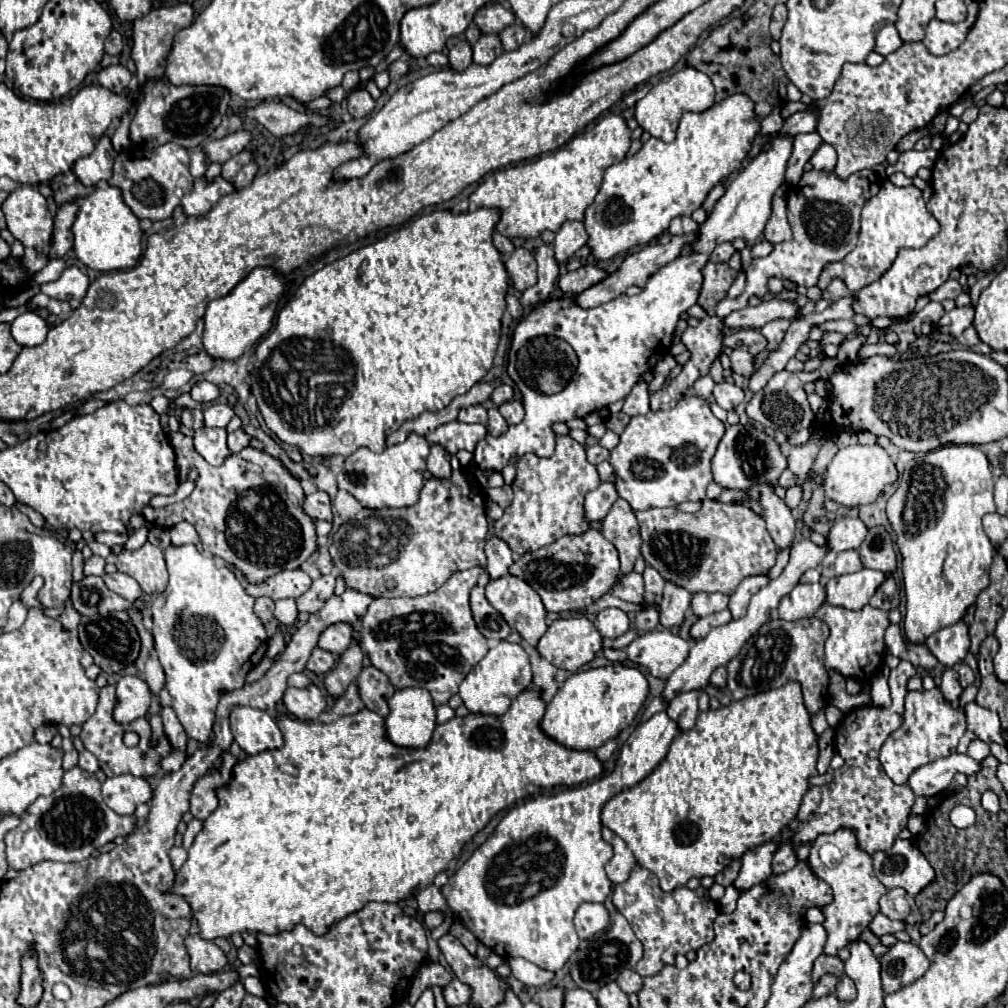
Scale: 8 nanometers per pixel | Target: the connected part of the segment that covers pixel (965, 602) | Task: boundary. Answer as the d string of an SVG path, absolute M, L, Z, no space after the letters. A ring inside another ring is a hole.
M946 444L906 464L900 486L888 500L886 514L904 556L904 632L908 640L924 642L924 636L956 624L988 586L988 572L996 550L982 530L982 516L996 512L992 492L990 460L974 444ZM910 512L926 512L926 520L918 520L918 516L910 520Z

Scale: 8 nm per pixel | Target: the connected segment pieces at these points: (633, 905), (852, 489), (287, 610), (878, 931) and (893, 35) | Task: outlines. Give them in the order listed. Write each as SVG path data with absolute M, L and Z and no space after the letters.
M636 866L626 882L614 886L612 902L644 946L644 956L636 964L640 976L656 976L664 966L674 964L678 954L688 954L714 940L712 924L718 916L718 904L708 896L706 888L690 890L680 886L672 892L662 892L658 878L652 872Z
M874 444L874 446L846 446L840 448L838 454L832 458L832 462L826 468L824 474L824 492L830 500L838 502L840 506L864 506L864 504L872 504L884 490L884 486L894 484L898 480L898 472L894 462L890 460L888 452Z
M284 598L284 600L278 600L276 602L276 610L274 610L274 616L280 624L292 624L298 616L298 610L296 610L296 600L294 598Z
M876 914L872 924L868 926L876 936L884 936L884 934L896 934L900 930L904 930L904 922L900 920L890 920L888 916L884 914Z
M888 24L884 26L878 34L876 34L876 46L874 46L874 52L882 54L882 56L888 56L890 52L898 50L902 46L902 40L898 36L898 30L894 24Z

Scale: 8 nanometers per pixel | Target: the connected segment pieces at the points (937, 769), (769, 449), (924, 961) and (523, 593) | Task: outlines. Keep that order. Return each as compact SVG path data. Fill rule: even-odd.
M952 754L940 760L934 760L932 764L926 764L924 768L918 768L912 774L912 780L908 780L908 786L916 796L936 796L944 790L948 790L952 778L956 772L960 774L976 774L982 768L982 764L968 754Z
M752 424L728 426L712 458L714 480L722 488L730 488L730 490L746 490L760 484L776 484L786 468L788 468L788 458L780 450L780 444L770 434L766 434L764 430Z
M896 942L882 958L882 986L884 992L896 992L912 984L928 970L930 962L922 950L912 942Z
M510 574L500 580L490 580L486 596L510 628L514 628L530 646L538 644L548 628L546 610L540 596L524 580Z

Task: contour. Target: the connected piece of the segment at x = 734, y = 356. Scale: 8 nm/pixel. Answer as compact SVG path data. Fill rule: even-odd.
M734 350L730 354L731 370L742 376L750 376L752 374L752 360L754 356L750 352L744 350Z

